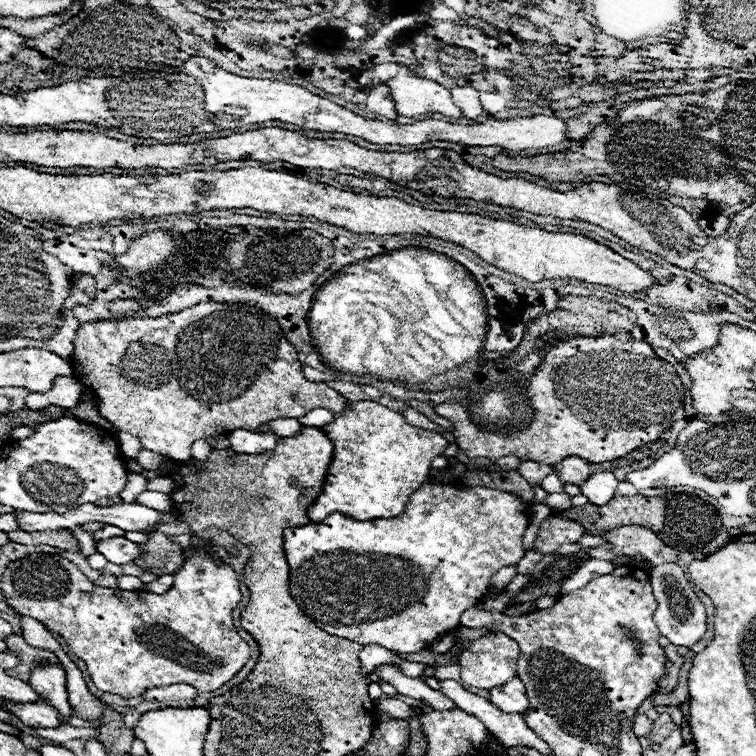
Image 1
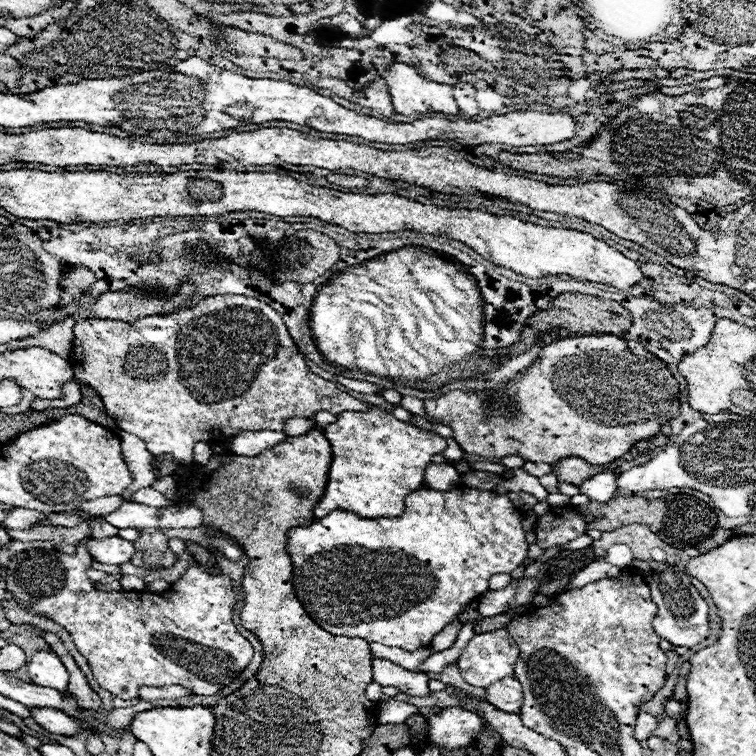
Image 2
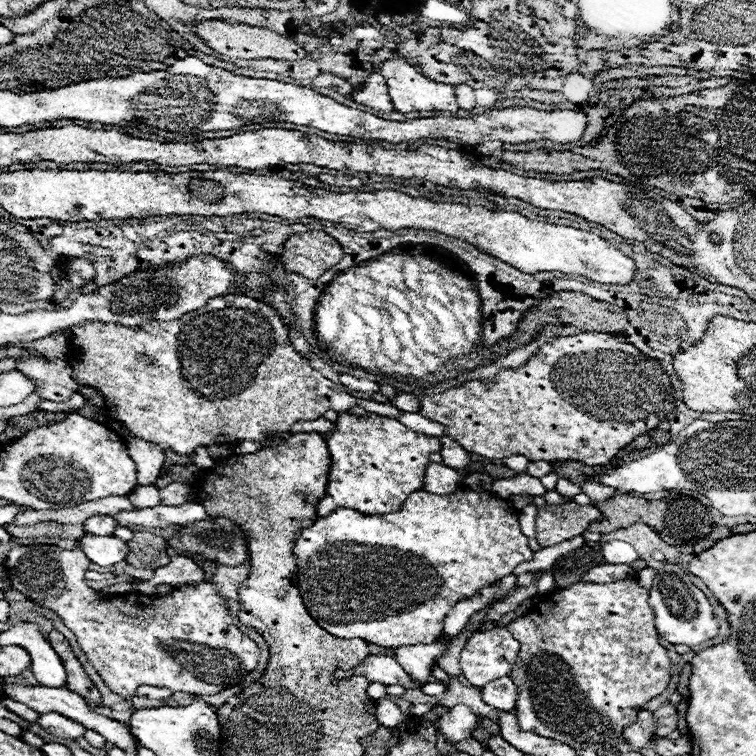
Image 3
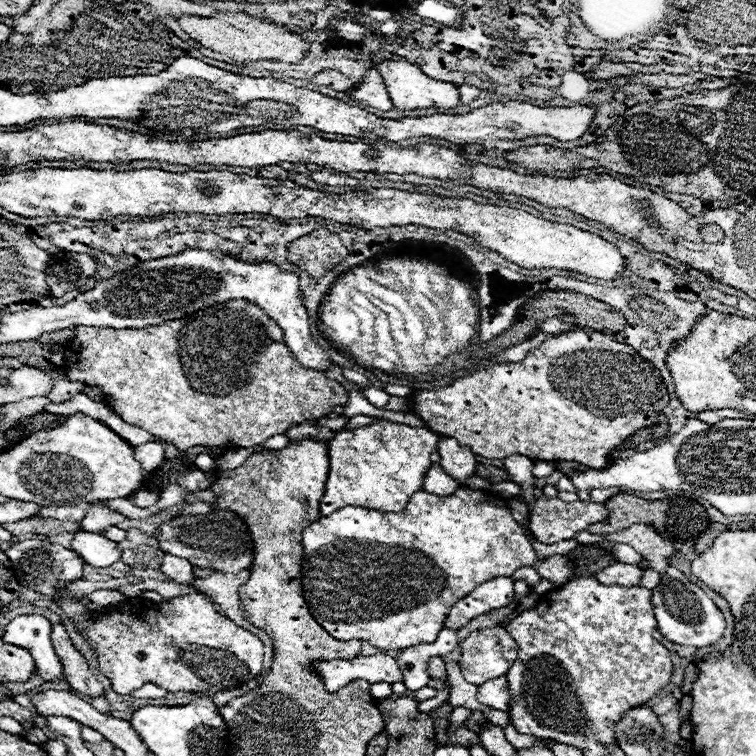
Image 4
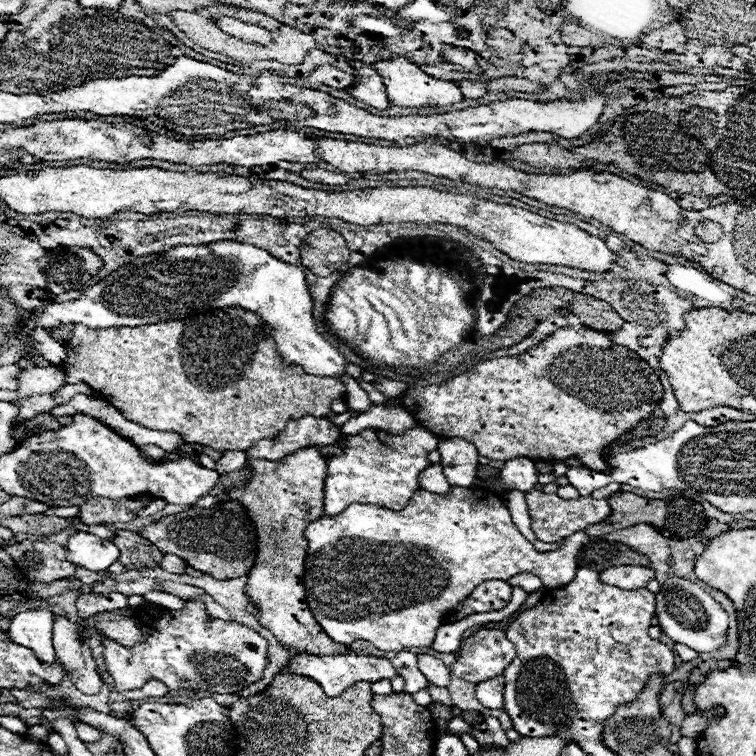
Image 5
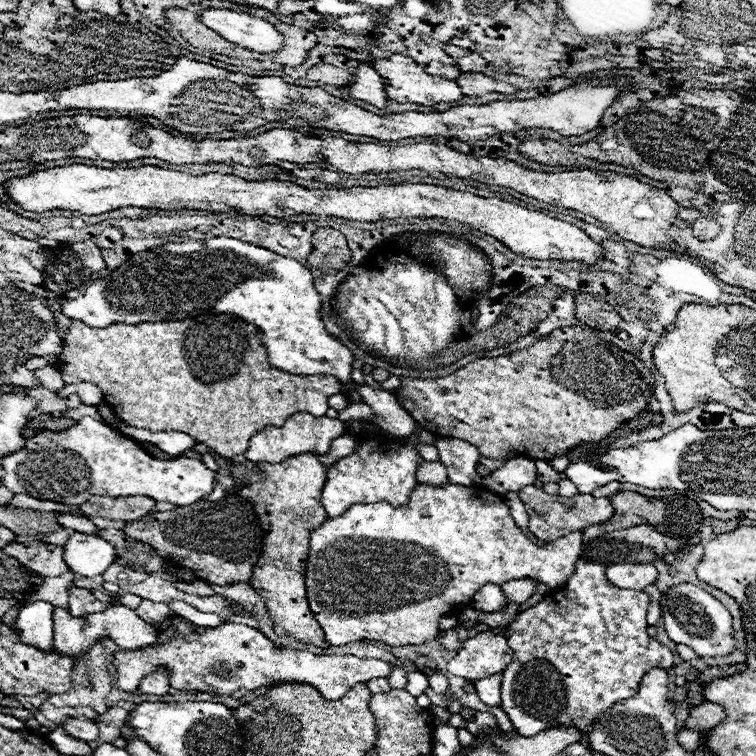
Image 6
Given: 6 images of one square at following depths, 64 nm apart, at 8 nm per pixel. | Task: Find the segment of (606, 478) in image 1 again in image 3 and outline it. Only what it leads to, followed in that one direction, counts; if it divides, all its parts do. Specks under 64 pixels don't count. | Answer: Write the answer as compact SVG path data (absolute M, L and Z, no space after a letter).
M584 482L582 484L582 492L588 494L588 498L592 502L602 502L602 500L608 500L608 498L612 498L616 494L614 488L610 488L610 486L598 486L594 482Z

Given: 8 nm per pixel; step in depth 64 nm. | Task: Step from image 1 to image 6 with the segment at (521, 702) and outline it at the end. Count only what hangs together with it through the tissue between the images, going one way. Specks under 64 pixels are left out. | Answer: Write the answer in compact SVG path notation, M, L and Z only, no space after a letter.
M494 674L494 678L480 678L474 682L474 690L478 698L488 704L488 706L500 706L500 684L502 684L502 674Z

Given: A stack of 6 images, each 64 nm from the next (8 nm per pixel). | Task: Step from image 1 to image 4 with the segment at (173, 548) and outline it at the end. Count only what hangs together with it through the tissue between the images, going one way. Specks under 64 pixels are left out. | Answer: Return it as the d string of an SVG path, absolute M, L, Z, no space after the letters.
M136 528L126 530L126 538L120 542L122 562L130 568L160 568L164 552L158 546L158 540L138 532Z

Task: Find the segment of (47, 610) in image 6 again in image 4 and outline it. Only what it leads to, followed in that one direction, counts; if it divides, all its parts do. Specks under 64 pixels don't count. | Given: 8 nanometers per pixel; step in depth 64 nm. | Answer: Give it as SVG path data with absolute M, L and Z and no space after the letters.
M40 614L16 616L6 626L6 632L4 632L4 642L30 650L30 654L38 666L38 674L46 682L58 680L64 674L60 660L52 648L50 632L52 632L50 620Z

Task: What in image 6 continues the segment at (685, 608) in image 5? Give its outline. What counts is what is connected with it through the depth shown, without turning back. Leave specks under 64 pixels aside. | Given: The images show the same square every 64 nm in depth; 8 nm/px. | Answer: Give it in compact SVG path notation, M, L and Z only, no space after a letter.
M678 584L662 596L660 604L662 604L664 628L676 644L684 644L692 648L698 656L706 656L706 658L726 656L736 650L732 616L726 610L726 606L716 598L712 598L706 590L692 584Z

